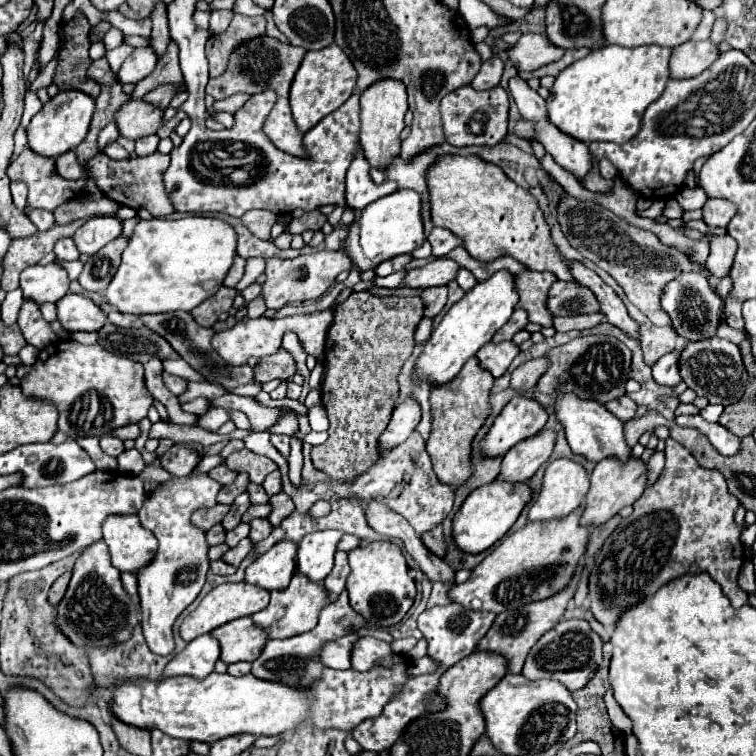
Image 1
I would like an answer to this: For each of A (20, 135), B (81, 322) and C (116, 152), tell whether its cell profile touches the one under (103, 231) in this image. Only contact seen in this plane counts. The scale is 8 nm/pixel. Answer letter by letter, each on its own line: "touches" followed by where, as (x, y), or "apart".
A: apart
B: apart
C: apart

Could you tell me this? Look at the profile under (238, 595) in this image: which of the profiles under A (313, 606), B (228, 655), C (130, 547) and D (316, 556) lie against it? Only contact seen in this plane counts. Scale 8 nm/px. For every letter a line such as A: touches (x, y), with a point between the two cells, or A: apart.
A: touches (264, 607)
B: touches (228, 621)
C: apart
D: apart

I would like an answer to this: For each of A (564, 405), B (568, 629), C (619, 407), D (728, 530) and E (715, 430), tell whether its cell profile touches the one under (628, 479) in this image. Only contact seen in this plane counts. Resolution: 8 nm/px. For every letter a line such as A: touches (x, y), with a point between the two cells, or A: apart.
A: touches (614, 458)
B: apart
C: apart
D: touches (638, 497)
E: apart

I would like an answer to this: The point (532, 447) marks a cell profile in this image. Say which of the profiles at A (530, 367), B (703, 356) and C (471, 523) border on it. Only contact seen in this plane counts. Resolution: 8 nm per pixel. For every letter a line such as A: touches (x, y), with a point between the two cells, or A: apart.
A: apart
B: apart
C: touches (511, 482)

